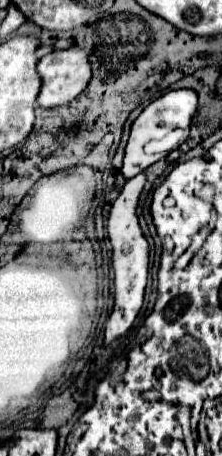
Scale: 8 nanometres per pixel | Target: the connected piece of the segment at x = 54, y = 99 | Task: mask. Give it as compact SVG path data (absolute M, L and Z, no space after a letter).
M67 48L53 50L37 64L41 76L41 92L37 104L43 108L55 108L75 100L91 78L89 56L83 50Z

